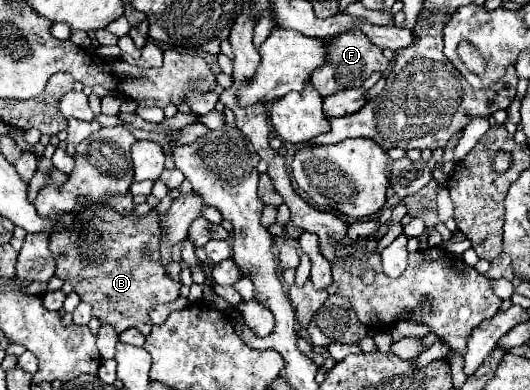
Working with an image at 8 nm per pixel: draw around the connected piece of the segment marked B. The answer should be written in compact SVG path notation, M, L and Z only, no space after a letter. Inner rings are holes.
M85 208L79 212L75 226L71 226L71 230L59 234L55 232L51 236L49 250L55 258L55 276L65 282L71 282L73 292L77 292L83 302L91 304L93 316L99 318L99 322L111 324L117 334L135 326L147 336L151 330L149 310L153 308L153 304L167 304L179 298L181 286L165 274L159 262L159 214L155 210L151 210L145 216L137 216L135 212L121 216L111 208ZM143 244L149 244L153 250L153 254L147 258L141 256Z

